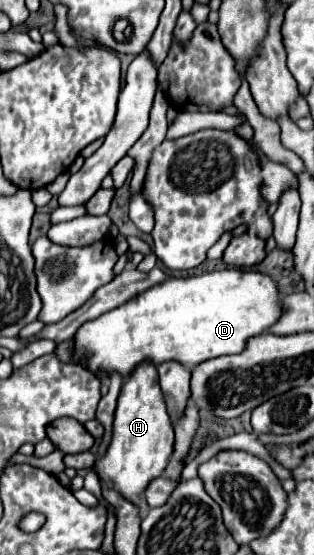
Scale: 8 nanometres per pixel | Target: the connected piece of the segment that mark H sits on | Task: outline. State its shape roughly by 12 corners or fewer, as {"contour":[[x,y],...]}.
{"contour":[[152,363],[122,385],[100,483],[142,511],[174,429]]}

